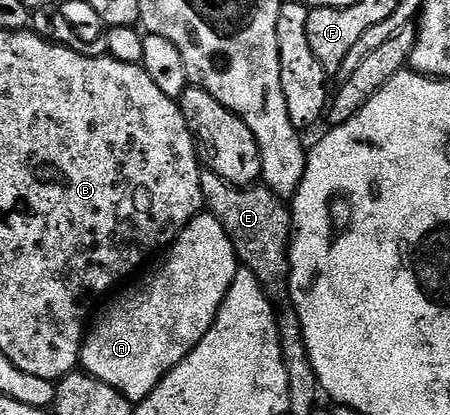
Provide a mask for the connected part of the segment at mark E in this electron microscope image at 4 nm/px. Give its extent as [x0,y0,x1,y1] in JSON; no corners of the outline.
[200,170,292,297]

